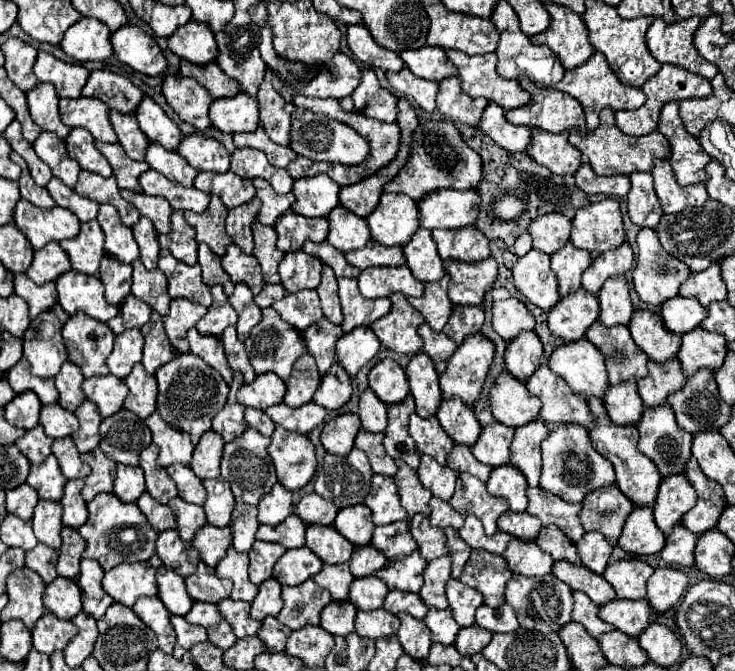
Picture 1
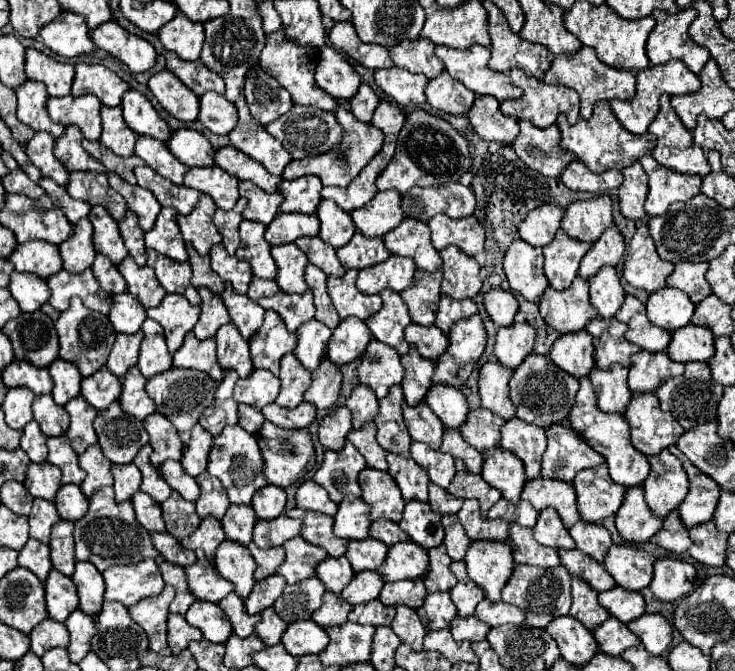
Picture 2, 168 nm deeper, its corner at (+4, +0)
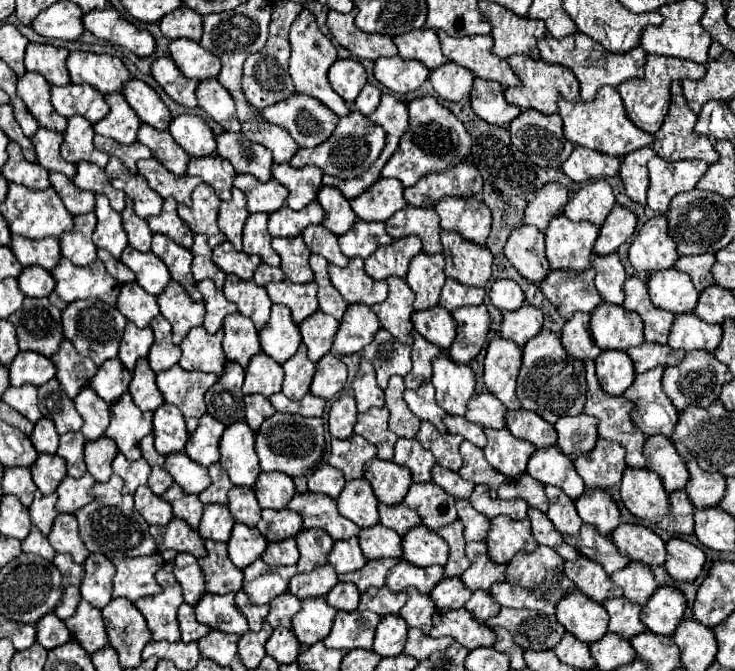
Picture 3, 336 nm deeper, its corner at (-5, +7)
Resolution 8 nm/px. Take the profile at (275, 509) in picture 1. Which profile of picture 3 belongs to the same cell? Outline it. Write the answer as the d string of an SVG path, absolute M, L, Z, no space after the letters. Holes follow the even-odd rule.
M262 472L254 486L254 492L256 492L256 498L262 508L274 508L274 510L286 508L288 502L292 500L292 496L296 494L292 478L288 478L286 474L280 474L280 472L276 472L276 474Z

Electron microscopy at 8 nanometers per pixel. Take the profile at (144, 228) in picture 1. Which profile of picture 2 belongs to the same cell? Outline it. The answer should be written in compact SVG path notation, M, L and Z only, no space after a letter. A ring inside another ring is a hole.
M127 211L125 217L119 221L119 231L125 241L125 247L129 249L129 255L135 259L137 265L145 265L145 243L143 243L143 229L139 229L135 213Z

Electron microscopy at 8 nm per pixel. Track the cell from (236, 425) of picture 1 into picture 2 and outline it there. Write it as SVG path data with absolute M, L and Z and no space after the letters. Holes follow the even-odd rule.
M233 369L225 371L225 379L219 383L215 391L215 401L211 407L207 407L199 423L203 429L207 429L211 435L219 435L225 425L235 425L237 423L237 401L233 399L233 385L239 379L239 375Z

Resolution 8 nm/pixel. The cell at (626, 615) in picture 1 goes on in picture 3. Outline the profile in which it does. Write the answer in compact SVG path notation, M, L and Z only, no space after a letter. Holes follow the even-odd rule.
M630 562L624 570L612 574L610 580L618 588L622 588L624 598L628 598L630 602L640 604L640 606L644 606L656 590L656 582L654 582L650 568L640 562Z

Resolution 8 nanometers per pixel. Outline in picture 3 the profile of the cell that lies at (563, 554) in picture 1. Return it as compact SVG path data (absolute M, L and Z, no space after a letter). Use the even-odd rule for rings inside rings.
M546 486L546 496L550 500L550 508L546 516L552 520L554 528L562 536L576 536L582 528L580 516L576 514L574 502L556 486Z

